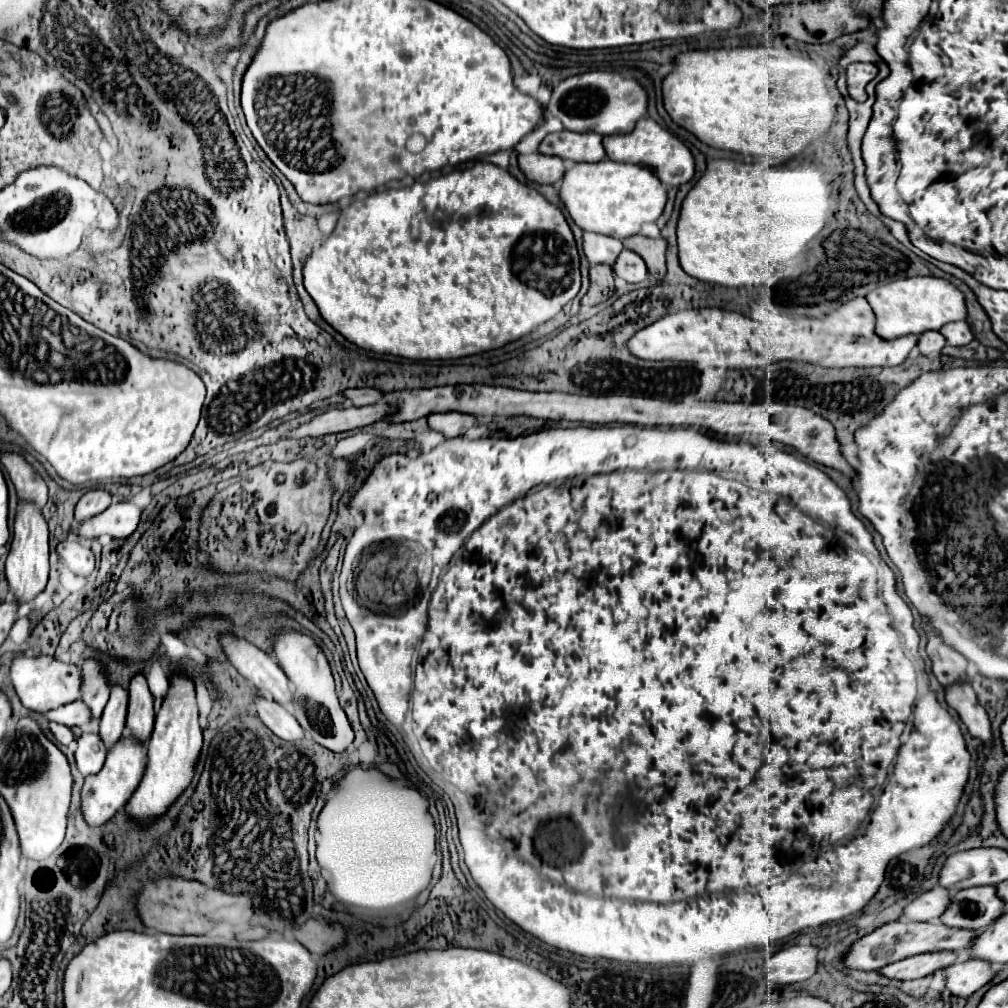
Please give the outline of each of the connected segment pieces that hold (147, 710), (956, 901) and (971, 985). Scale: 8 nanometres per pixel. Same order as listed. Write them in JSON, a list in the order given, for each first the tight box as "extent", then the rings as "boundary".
[{"extent":[126,676,154,742],"boundary":[[[134,676],[130,682],[130,700],[128,700],[128,716],[126,716],[126,728],[130,730],[130,736],[136,742],[146,742],[154,728],[154,706],[152,706],[152,694],[148,690],[144,676]]]},{"extent":[940,886,1004,930],"boundary":[[[976,886],[952,894],[940,922],[950,928],[982,930],[1002,914],[1004,904],[996,898],[994,886]]]},{"extent":[944,960,996,998],"boundary":[[[968,960],[944,968],[944,974],[946,974],[946,988],[954,996],[968,998],[986,982],[990,982],[996,972],[984,960]]]}]

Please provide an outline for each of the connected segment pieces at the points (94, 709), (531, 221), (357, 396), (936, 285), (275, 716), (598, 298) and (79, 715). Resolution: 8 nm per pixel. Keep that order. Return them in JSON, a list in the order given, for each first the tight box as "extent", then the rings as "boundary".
[{"extent":[82,660,108,722],"boundary":[[[84,660],[82,662],[82,702],[90,708],[92,722],[98,722],[102,716],[102,710],[108,702],[108,682],[100,672],[98,660]]]},{"extent":[302,162,582,360],"boundary":[[[478,162],[464,172],[450,172],[440,178],[414,182],[412,186],[406,188],[384,190],[380,194],[372,194],[364,200],[352,202],[348,208],[342,210],[334,232],[322,242],[320,248],[312,250],[306,256],[302,274],[304,274],[304,288],[316,302],[320,316],[346,340],[370,352],[392,354],[410,360],[452,360],[502,348],[504,344],[514,342],[536,330],[540,324],[552,320],[578,294],[582,286],[576,240],[562,210],[552,202],[548,202],[538,190],[518,182],[508,170],[488,162]]]},{"extent":[342,388,382,406],"boundary":[[[354,388],[354,390],[344,390],[342,394],[354,406],[368,406],[368,404],[376,404],[378,400],[382,400],[382,392],[372,390],[372,388]]]},{"extent":[866,276,966,340],"boundary":[[[916,276],[908,280],[896,280],[872,290],[866,296],[876,314],[876,334],[884,340],[902,338],[908,334],[924,334],[928,330],[940,330],[948,322],[966,320],[964,294],[950,282],[932,276]]]},{"extent":[256,698,304,742],"boundary":[[[256,698],[256,712],[260,720],[286,742],[300,742],[304,740],[304,730],[298,724],[298,720],[278,702],[272,698]]]},{"extent":[582,266,614,306],"boundary":[[[592,266],[590,268],[590,290],[582,298],[582,304],[596,306],[600,302],[606,302],[614,294],[614,270],[612,266]]]},{"extent":[46,700,90,728],"boundary":[[[74,700],[70,704],[64,704],[64,706],[58,706],[50,712],[46,712],[46,718],[52,720],[52,722],[58,722],[58,724],[64,724],[68,728],[82,726],[82,724],[90,722],[88,708],[80,700]]]}]

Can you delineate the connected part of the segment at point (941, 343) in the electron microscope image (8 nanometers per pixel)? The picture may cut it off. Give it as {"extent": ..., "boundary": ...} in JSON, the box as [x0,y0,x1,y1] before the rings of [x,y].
{"extent":[918,332,946,356],"boundary":[[[928,332],[918,338],[918,350],[922,356],[940,356],[940,350],[946,346],[946,340],[940,332]]]}

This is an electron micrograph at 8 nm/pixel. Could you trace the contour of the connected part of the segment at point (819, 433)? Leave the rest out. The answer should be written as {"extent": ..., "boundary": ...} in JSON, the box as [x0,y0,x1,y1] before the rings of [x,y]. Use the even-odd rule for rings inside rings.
{"extent":[384,384,854,478],"boundary":[[[484,384],[466,386],[440,386],[426,390],[402,390],[386,394],[384,400],[390,404],[390,414],[386,422],[410,422],[436,412],[466,412],[478,418],[492,420],[496,416],[530,416],[530,418],[550,418],[550,420],[578,420],[590,424],[636,424],[636,426],[694,426],[712,430],[722,436],[766,436],[772,442],[782,442],[796,448],[802,456],[816,464],[834,468],[848,478],[854,478],[854,468],[844,460],[840,444],[834,434],[834,426],[812,414],[808,408],[788,406],[780,402],[664,402],[656,398],[642,396],[572,396],[556,392],[524,392],[514,388],[496,388]],[[390,398],[390,400],[388,400]]]}

